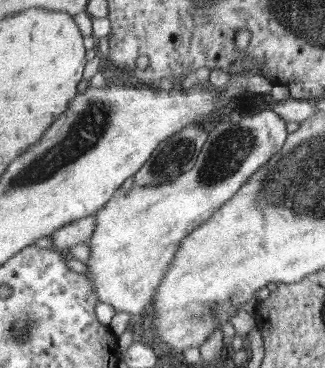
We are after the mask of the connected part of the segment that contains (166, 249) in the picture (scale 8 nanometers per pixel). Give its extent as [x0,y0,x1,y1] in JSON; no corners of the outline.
[85,109,289,315]

